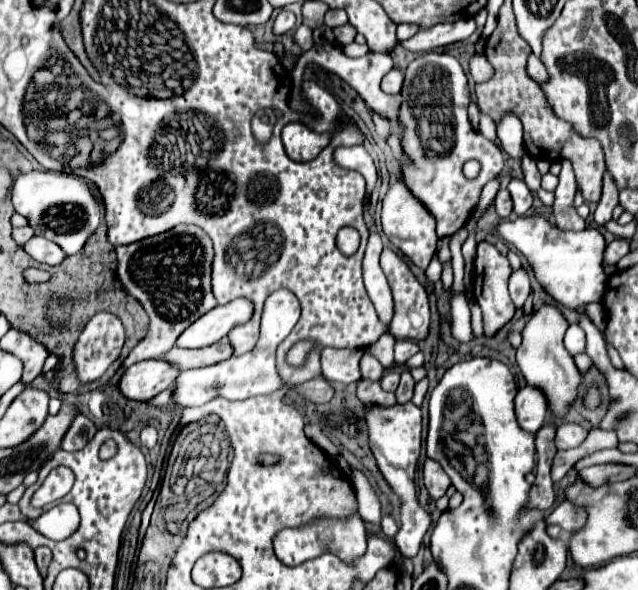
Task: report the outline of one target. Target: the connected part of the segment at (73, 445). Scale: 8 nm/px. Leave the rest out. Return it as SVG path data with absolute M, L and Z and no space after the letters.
M75 415L75 421L69 425L61 449L63 451L79 451L87 445L87 441L91 441L91 437L95 435L97 427L93 425L91 419L87 419L85 415Z

